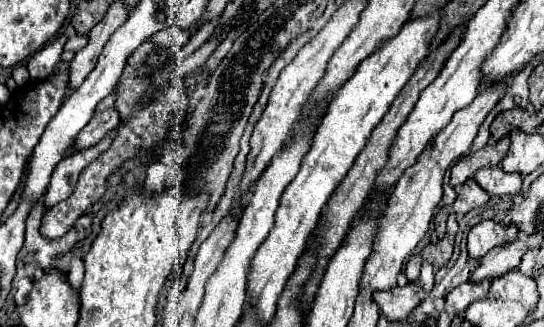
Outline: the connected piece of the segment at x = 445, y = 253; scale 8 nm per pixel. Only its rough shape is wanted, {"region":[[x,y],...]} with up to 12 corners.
{"region":[[447,220],[447,232],[439,242],[421,252],[437,268],[445,266],[453,254],[457,220]]}

